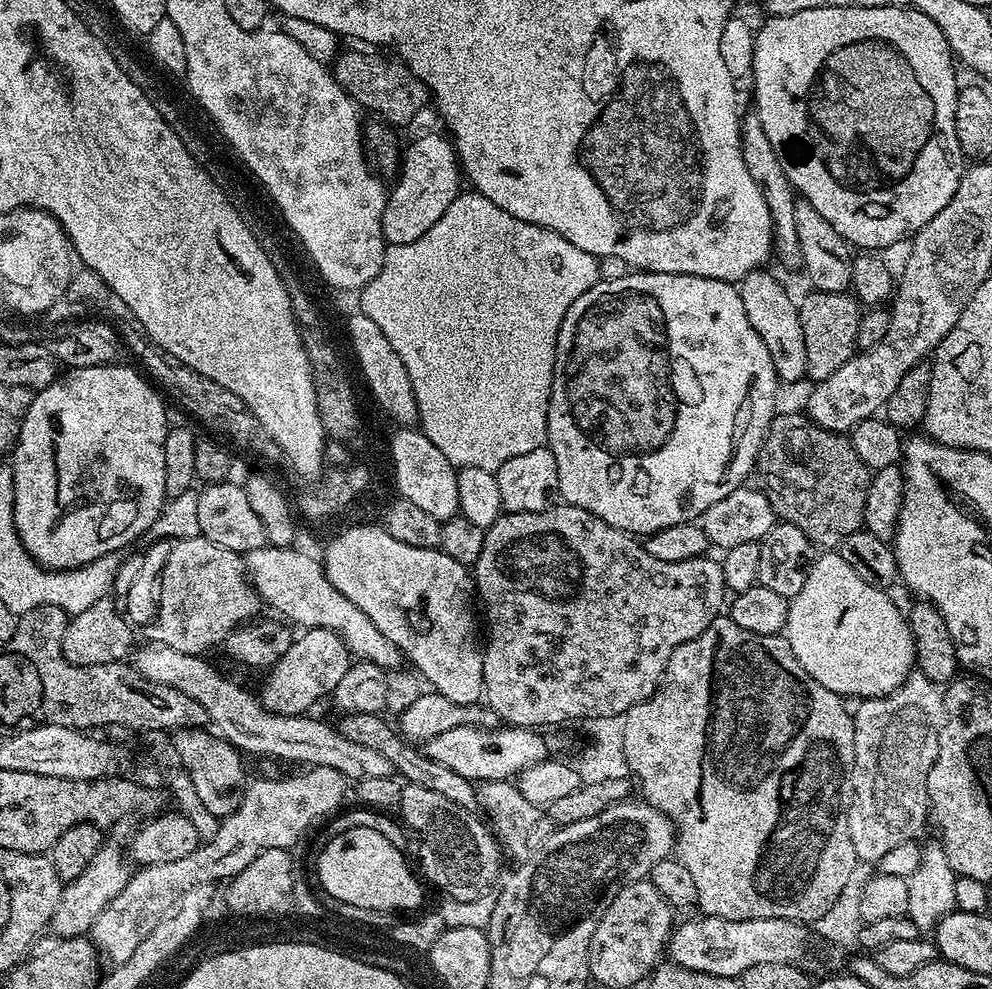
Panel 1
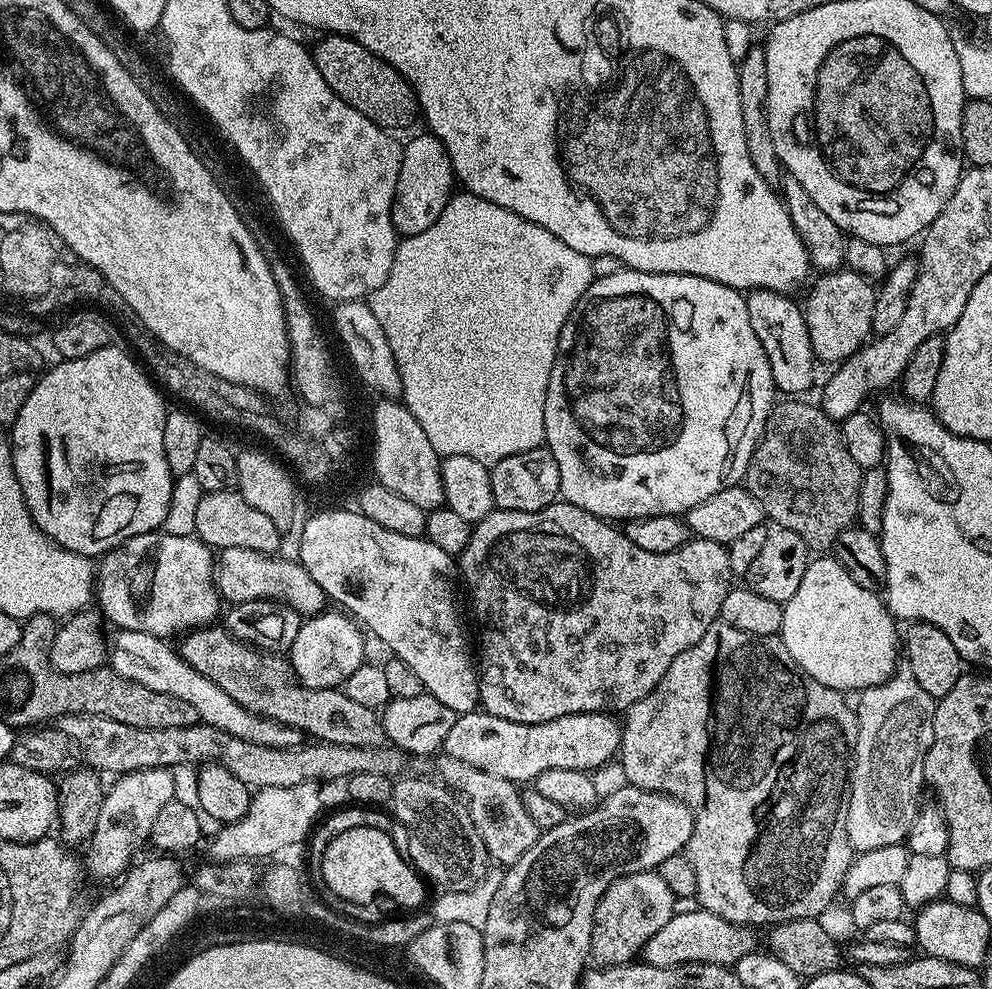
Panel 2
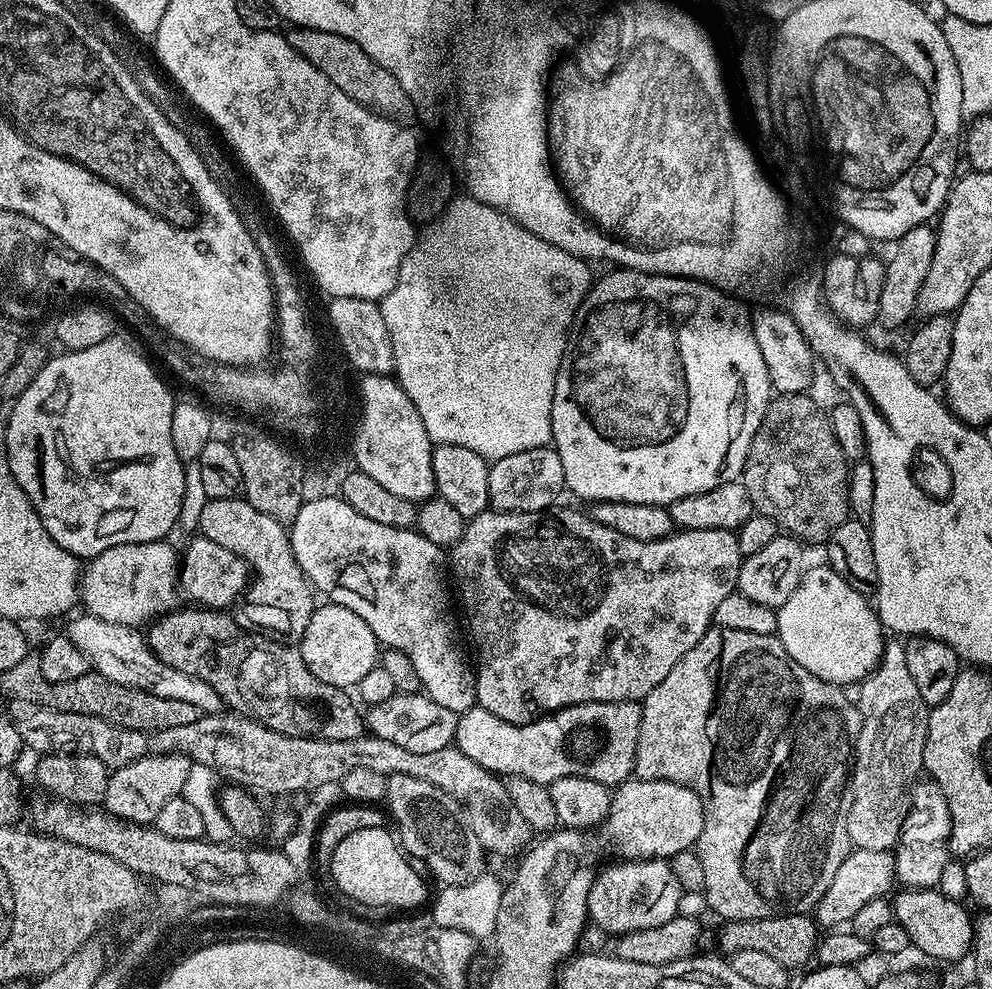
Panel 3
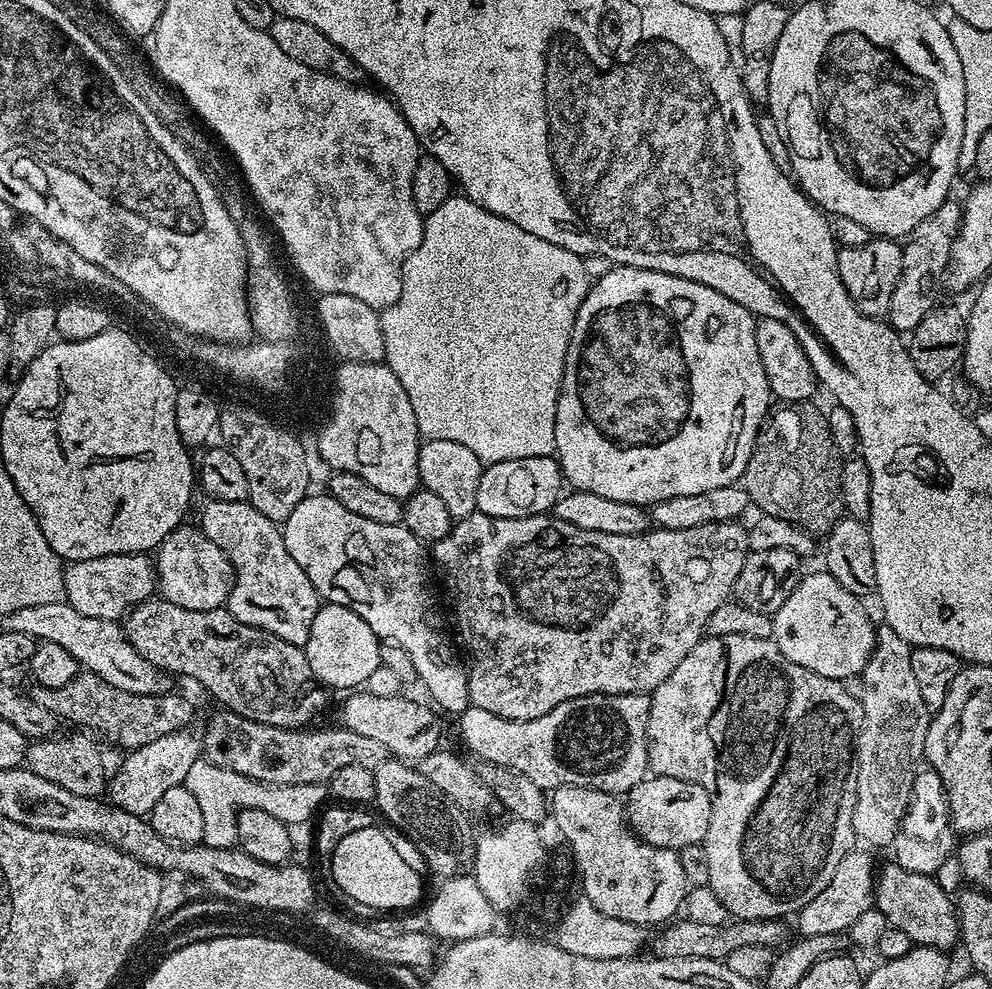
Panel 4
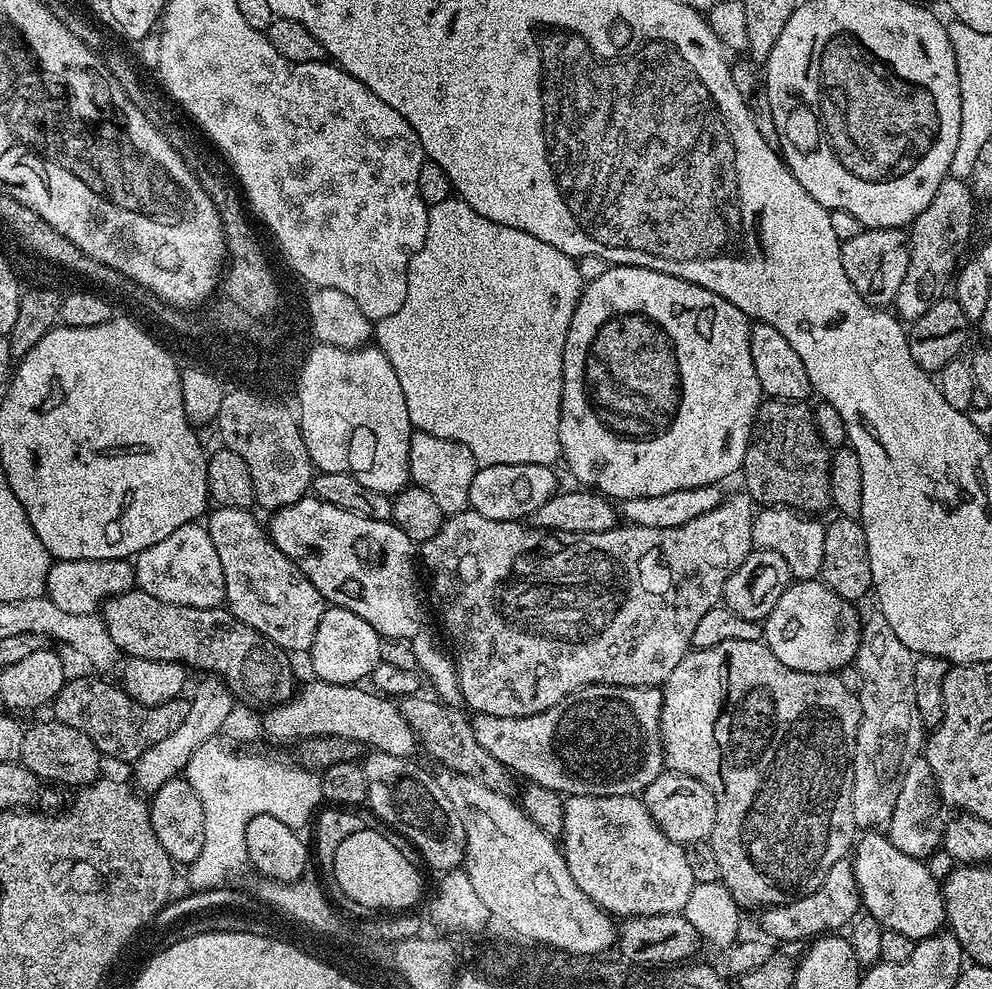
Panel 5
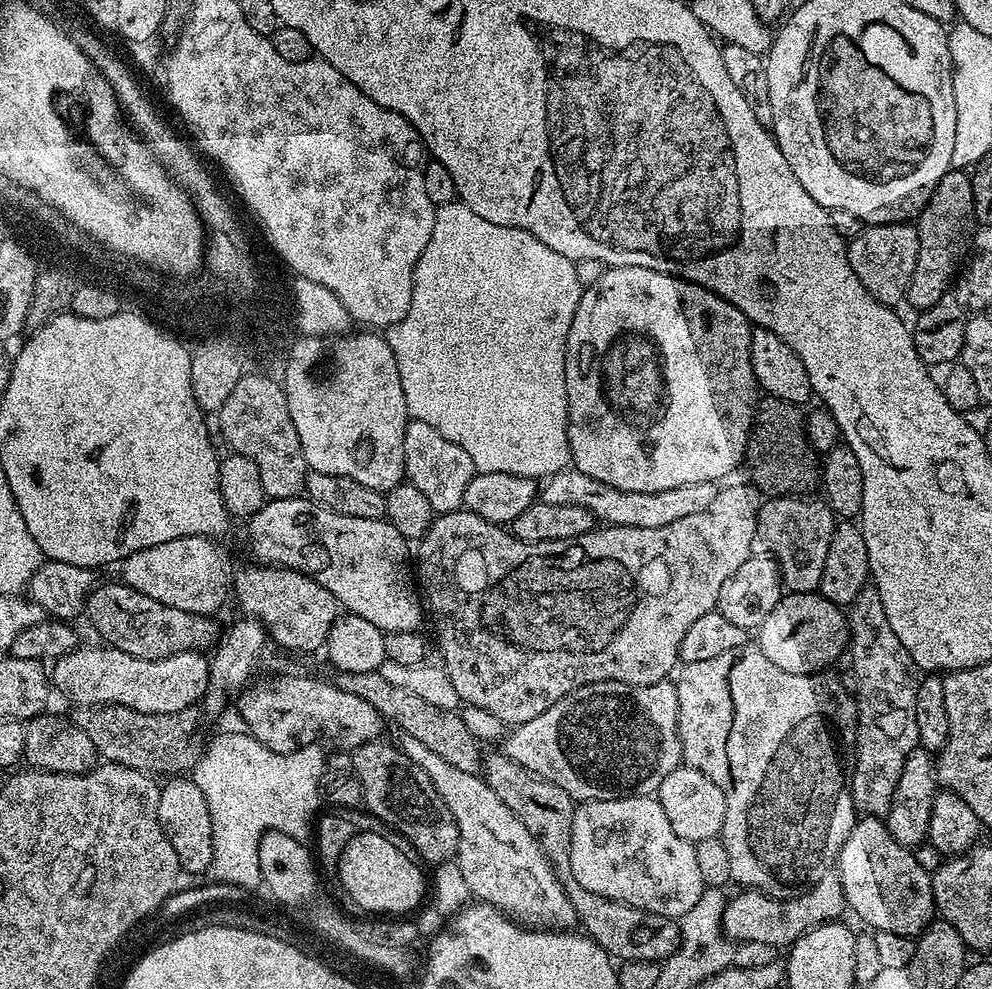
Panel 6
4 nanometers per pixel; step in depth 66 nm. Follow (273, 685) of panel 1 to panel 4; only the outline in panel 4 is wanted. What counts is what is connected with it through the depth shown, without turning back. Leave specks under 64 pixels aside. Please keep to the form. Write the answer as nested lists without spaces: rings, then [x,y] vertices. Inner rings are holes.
[[[325,603],[318,610],[318,614],[314,618],[314,626],[310,626],[310,638],[302,647],[310,662],[310,670],[314,670],[314,674],[321,684],[332,690],[335,688],[356,690],[364,685],[366,678],[370,678],[370,674],[374,674],[374,670],[378,670],[378,666],[381,664],[380,645],[381,641],[377,640],[374,630],[370,630],[370,626],[362,618],[358,618],[358,614],[354,614],[354,610],[350,610],[346,606]]]

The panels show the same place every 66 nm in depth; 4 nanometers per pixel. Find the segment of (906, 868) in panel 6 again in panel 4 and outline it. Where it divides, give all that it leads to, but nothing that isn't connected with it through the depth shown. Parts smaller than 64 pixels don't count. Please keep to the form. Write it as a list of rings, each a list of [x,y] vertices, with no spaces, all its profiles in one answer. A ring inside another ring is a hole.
[[[894,862],[879,869],[876,878],[874,907],[888,919],[889,925],[908,935],[921,948],[952,950],[961,939],[960,920],[953,897],[938,886],[932,876],[914,874]]]

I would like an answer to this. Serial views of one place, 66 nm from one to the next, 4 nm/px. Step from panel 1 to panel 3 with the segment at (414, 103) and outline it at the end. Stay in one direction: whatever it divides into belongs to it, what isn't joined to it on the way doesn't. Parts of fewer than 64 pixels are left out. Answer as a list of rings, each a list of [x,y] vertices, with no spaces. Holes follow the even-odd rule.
[[[291,27],[286,33],[288,45],[302,54],[312,66],[326,74],[330,82],[338,87],[360,105],[366,106],[380,116],[390,117],[392,120],[405,121],[413,113],[413,106],[409,95],[403,90],[401,83],[388,70],[382,69],[356,42],[351,42],[341,35],[329,31],[314,30],[310,27]]]

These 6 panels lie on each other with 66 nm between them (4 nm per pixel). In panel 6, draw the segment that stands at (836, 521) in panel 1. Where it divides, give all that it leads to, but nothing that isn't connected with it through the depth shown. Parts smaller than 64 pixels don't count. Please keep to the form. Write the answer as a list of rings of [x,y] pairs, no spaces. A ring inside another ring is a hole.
[[[764,398],[759,401],[748,432],[746,464],[752,467],[751,483],[768,498],[804,494],[818,480],[818,456],[808,443],[806,420],[785,400]],[[764,400],[764,401],[763,401]]]

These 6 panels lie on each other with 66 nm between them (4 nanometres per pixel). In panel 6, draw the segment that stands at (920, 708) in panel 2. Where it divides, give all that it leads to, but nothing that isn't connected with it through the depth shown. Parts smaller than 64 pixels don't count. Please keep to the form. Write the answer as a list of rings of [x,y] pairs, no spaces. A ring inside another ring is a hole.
[[[865,586],[858,598],[850,606],[847,613],[848,631],[850,633],[850,656],[852,652],[852,672],[856,675],[854,699],[856,701],[856,742],[854,748],[854,764],[856,769],[850,772],[852,803],[864,816],[877,818],[887,817],[898,778],[904,769],[909,752],[917,751],[918,722],[914,718],[916,705],[916,685],[918,669],[910,658],[906,646],[898,642],[898,634],[890,626],[890,618],[886,618],[886,610],[882,606],[882,598],[875,587]]]

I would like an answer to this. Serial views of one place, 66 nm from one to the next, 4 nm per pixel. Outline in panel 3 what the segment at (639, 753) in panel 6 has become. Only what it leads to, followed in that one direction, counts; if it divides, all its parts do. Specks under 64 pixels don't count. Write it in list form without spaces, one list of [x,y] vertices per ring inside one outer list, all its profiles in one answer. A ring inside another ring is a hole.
[[[590,702],[541,716],[530,724],[511,724],[479,706],[459,713],[454,747],[501,778],[521,776],[550,785],[558,778],[590,778],[619,786],[633,775],[638,750],[640,704]]]

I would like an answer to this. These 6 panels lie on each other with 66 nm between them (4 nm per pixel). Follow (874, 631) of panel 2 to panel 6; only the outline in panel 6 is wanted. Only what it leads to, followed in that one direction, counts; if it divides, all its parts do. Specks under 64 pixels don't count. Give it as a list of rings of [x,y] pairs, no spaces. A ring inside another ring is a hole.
[[[794,592],[780,597],[778,606],[766,614],[766,622],[762,622],[758,629],[760,641],[758,647],[778,670],[786,670],[790,674],[810,674],[811,672],[824,672],[827,664],[832,664],[840,655],[845,655],[850,644],[848,631],[848,618],[845,609],[839,604],[832,604],[824,596],[816,592]]]

